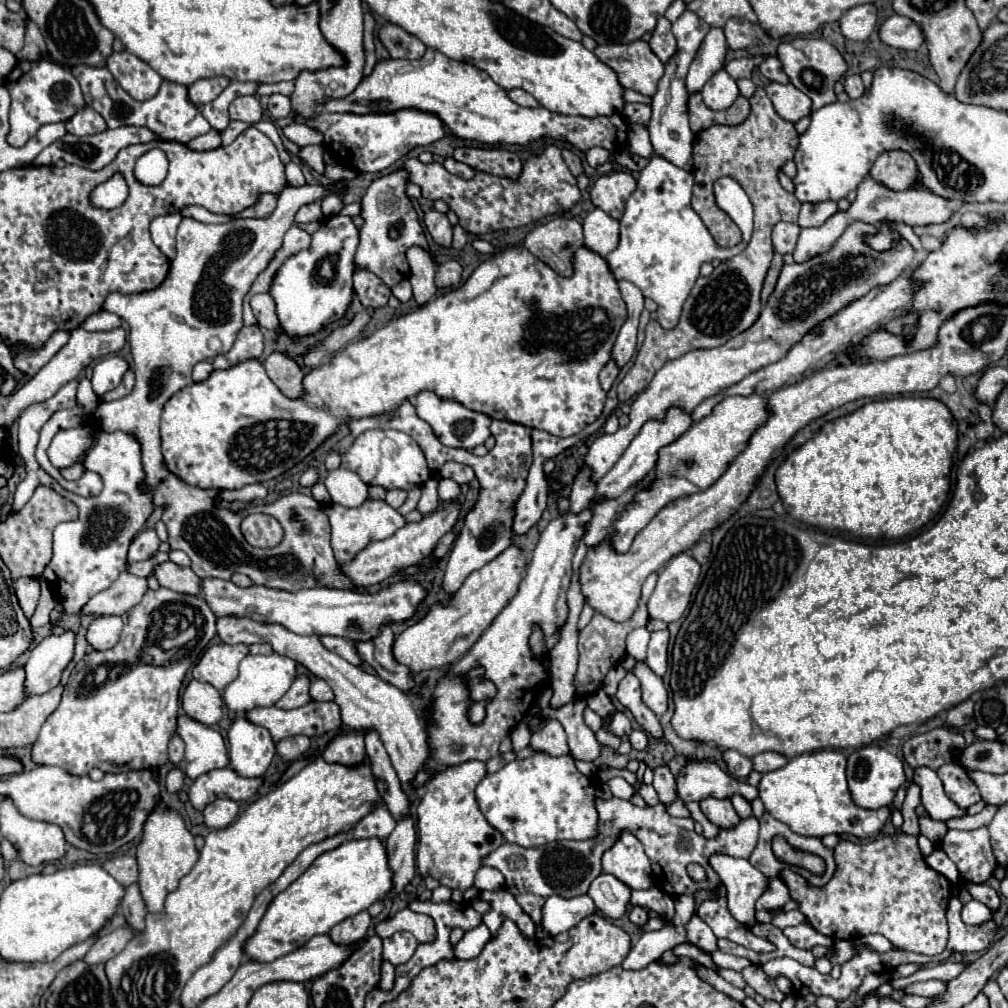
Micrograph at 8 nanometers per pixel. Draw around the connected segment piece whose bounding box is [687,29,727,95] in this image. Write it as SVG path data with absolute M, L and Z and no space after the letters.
M711 29L691 63L691 69L687 75L689 95L699 93L703 85L725 65L725 55L727 55L727 41L723 35L723 29Z

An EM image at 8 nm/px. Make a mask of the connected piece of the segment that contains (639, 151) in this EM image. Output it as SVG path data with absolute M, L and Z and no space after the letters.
M631 125L627 133L627 147L631 153L639 157L651 157L653 155L653 145L647 133L645 125Z

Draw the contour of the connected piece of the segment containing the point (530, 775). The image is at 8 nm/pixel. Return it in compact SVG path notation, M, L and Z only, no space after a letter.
M535 753L527 759L515 759L507 763L503 769L499 769L493 775L487 775L477 785L477 803L485 819L501 831L505 841L521 845L521 847L541 847L551 841L559 839L575 839L585 841L597 837L597 825L599 825L599 813L595 809L595 791L597 783L593 777L587 777L577 771L575 759L571 755L551 757L549 753Z

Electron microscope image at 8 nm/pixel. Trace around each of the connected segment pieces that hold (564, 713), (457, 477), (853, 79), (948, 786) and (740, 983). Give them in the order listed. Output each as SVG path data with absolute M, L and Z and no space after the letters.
M547 687L539 695L537 705L535 705L539 709L539 713L545 719L557 719L563 725L563 729L567 733L571 755L575 759L595 761L599 757L599 753L603 751L603 745L597 741L595 731L591 731L583 721L583 713L587 709L587 699L585 697L575 697L573 701L555 709L555 707L551 707L551 697L553 697L551 687Z
M447 461L441 469L439 469L439 477L443 479L453 479L455 483L459 485L467 485L475 473L469 465L463 465L463 463L455 463L455 461Z
M859 75L845 77L845 91L849 97L861 97L865 93L865 85L863 85L861 77Z
M949 763L949 765L939 767L937 773L939 773L939 779L945 785L945 793L959 807L971 807L977 801L981 801L981 795L977 791L977 785L967 777L967 771L961 765Z
M719 969L719 975L725 979L725 981L729 981L731 985L735 985L735 987L739 987L739 989L745 989L745 981L743 981L743 975L741 973L737 973L737 971L731 971L731 969Z

